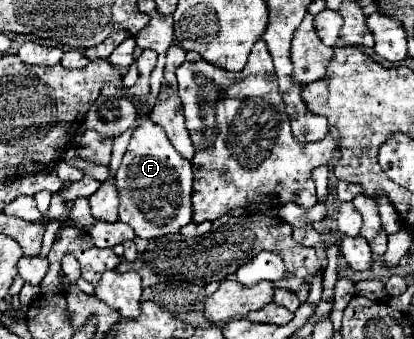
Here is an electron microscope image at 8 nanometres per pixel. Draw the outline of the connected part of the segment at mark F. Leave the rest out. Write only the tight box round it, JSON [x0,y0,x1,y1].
[114,49,192,239]

